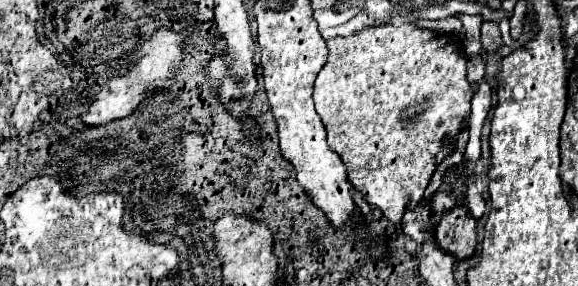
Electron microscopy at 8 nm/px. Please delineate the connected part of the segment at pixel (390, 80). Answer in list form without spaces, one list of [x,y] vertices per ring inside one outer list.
[[[414,23],[402,25],[402,27],[390,27],[390,25],[370,27],[362,33],[352,35],[352,37],[334,37],[334,39],[328,39],[326,43],[328,43],[328,49],[330,49],[330,57],[328,57],[326,67],[318,73],[318,79],[314,83],[314,101],[316,101],[316,111],[322,117],[324,127],[328,131],[328,147],[344,159],[344,163],[348,167],[348,179],[354,185],[354,189],[364,197],[364,201],[378,207],[388,221],[392,221],[394,225],[400,225],[402,217],[404,217],[404,211],[416,207],[422,201],[424,189],[428,187],[430,177],[436,169],[436,153],[442,149],[442,145],[448,139],[456,137],[468,123],[470,101],[476,93],[476,87],[466,77],[468,57],[464,53],[464,45],[458,37],[448,37],[448,35],[428,31],[428,29],[420,29]]]

